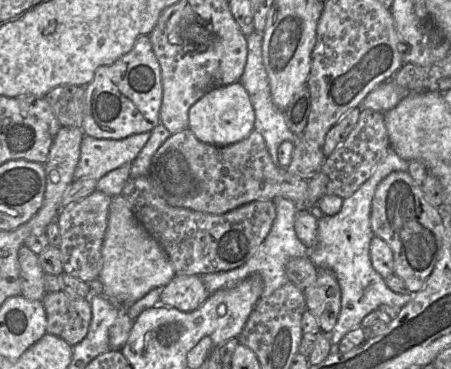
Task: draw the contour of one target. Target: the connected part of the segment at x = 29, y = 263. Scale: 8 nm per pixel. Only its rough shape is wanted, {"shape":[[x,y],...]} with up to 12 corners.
{"shape":[[18,251],[21,295],[42,301],[46,294],[38,255]]}

